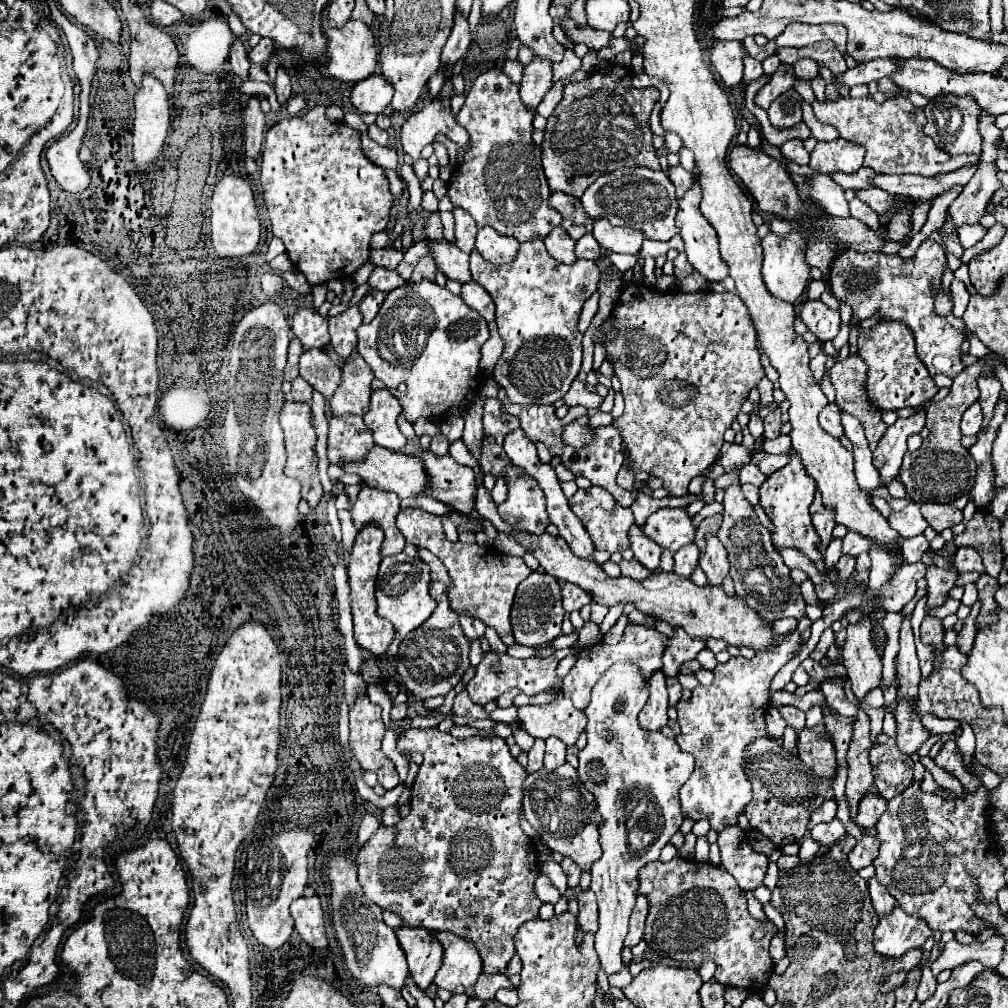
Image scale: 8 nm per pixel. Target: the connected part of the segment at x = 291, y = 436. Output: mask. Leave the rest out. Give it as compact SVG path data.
M285 402L279 414L279 422L285 432L285 444L287 444L287 462L284 472L287 476L297 478L301 482L301 494L307 502L319 502L323 496L323 488L321 488L319 472L317 472L315 430L311 424L311 406L303 402Z

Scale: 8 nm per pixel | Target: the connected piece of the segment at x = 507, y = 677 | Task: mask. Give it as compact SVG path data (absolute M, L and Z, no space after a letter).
M487 652L485 658L481 660L481 664L477 666L475 676L469 680L467 684L467 692L471 696L473 702L477 704L487 704L491 700L497 700L503 692L511 690L511 688L521 688L521 692L525 694L539 694L543 690L549 690L557 684L557 676L555 676L555 668L557 668L557 658L549 656L549 658L527 658L527 660L517 660L509 654L503 654L499 658L493 658L493 652Z

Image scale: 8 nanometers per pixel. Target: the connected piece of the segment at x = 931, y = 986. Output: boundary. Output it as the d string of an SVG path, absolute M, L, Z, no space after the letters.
M936 942L931 950L930 958L928 962L922 968L922 976L919 988L916 992L916 999L920 1002L924 1002L925 1000L929 999L935 992L937 987L937 980L932 975L930 966L931 964L937 959L937 955L933 954L933 952L937 952L938 956L940 954L939 945Z

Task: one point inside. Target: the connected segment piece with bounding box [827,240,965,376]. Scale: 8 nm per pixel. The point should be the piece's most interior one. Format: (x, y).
(859, 279)

